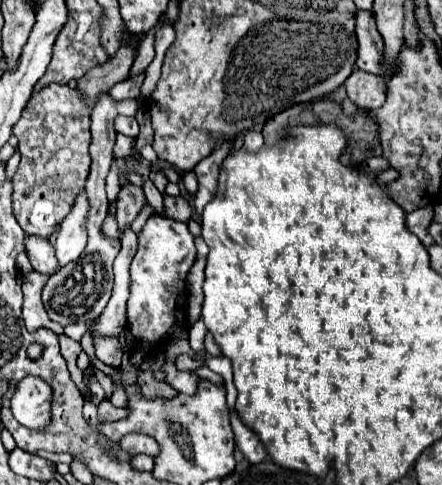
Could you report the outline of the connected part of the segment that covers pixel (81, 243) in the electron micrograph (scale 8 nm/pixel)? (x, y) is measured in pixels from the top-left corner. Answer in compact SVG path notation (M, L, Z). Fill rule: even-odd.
M80 193L74 211L70 211L70 215L62 221L56 233L54 247L56 247L56 259L60 267L66 267L68 263L76 261L86 247L86 229L84 229L86 213L88 213L86 193Z

